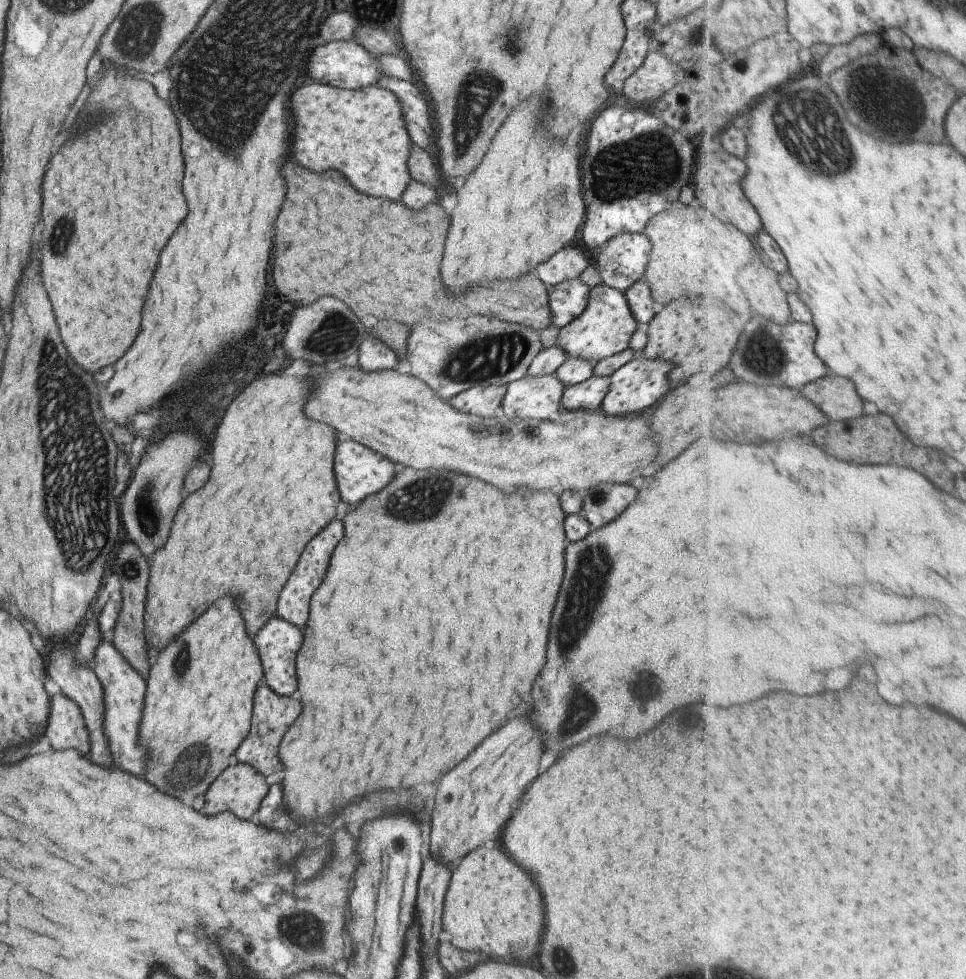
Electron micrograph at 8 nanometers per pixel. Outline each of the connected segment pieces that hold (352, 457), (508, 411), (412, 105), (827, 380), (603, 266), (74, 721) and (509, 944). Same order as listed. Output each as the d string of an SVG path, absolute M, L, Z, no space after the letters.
M351 440L337 442L333 472L335 472L340 500L345 504L351 504L351 506L359 504L369 494L381 490L387 482L393 480L393 476L396 474L395 463L383 458L383 456L379 456L379 454L369 450L366 446L351 442Z
M555 374L527 376L506 385L506 391L501 399L499 415L509 420L540 420L555 417L561 409L561 393L565 386Z
M382 73L375 86L391 92L399 106L403 106L403 118L409 128L411 140L419 148L429 150L433 146L433 120L431 120L431 110L425 94L417 90L415 84L409 84L405 80L397 80L393 76Z
M824 376L801 388L803 396L819 406L831 421L863 416L863 400L849 378Z
M621 233L598 250L594 269L603 285L625 292L644 272L651 246L643 233Z
M63 693L53 694L53 718L48 717L43 734L53 750L76 750L85 756L89 734L78 704Z
M483 846L471 850L453 870L449 888L443 900L443 914L441 914L441 930L447 932L451 944L459 950L483 950L487 956L503 958L503 960L529 960L539 946L539 934L543 926L543 908L541 896L529 876L511 864L511 860L499 848L485 848Z

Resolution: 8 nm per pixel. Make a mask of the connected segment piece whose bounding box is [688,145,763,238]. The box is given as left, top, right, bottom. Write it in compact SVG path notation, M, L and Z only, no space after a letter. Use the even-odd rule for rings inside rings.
M701 145L694 155L691 185L688 190L692 194L693 201L696 201L705 214L711 214L711 209L714 209L715 216L718 216L719 220L734 224L741 232L754 238L755 234L761 232L763 222L755 210L755 205L751 204L746 192L741 188L747 172L749 166L745 157L735 156L714 145Z

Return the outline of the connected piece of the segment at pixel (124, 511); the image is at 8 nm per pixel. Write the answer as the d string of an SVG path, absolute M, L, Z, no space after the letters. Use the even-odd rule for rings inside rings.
M169 432L157 442L143 442L143 446L147 446L147 452L143 452L139 466L133 472L131 484L121 496L121 522L123 522L123 528L127 530L127 538L139 546L141 554L151 556L167 540L173 517L183 500L180 496L183 477L191 465L201 459L199 454L203 448L201 448L201 438L195 432Z

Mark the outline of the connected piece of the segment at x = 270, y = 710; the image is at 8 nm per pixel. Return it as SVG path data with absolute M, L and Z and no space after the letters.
M263 681L259 682L258 687L255 689L251 700L252 710L249 734L245 736L245 740L235 749L232 761L245 764L245 766L253 768L253 770L256 770L260 775L263 774L267 778L267 776L279 772L277 748L279 748L279 742L281 742L281 734L297 718L297 714L301 712L301 704L295 698L275 694L265 684Z

